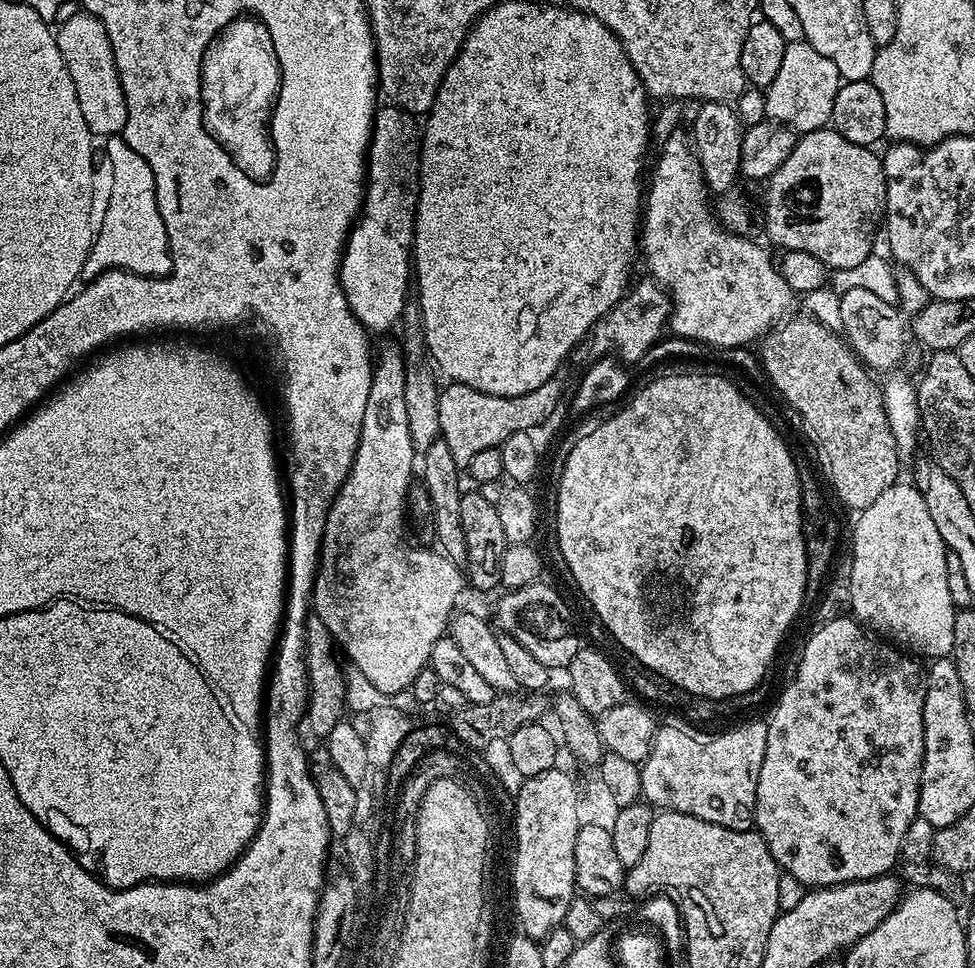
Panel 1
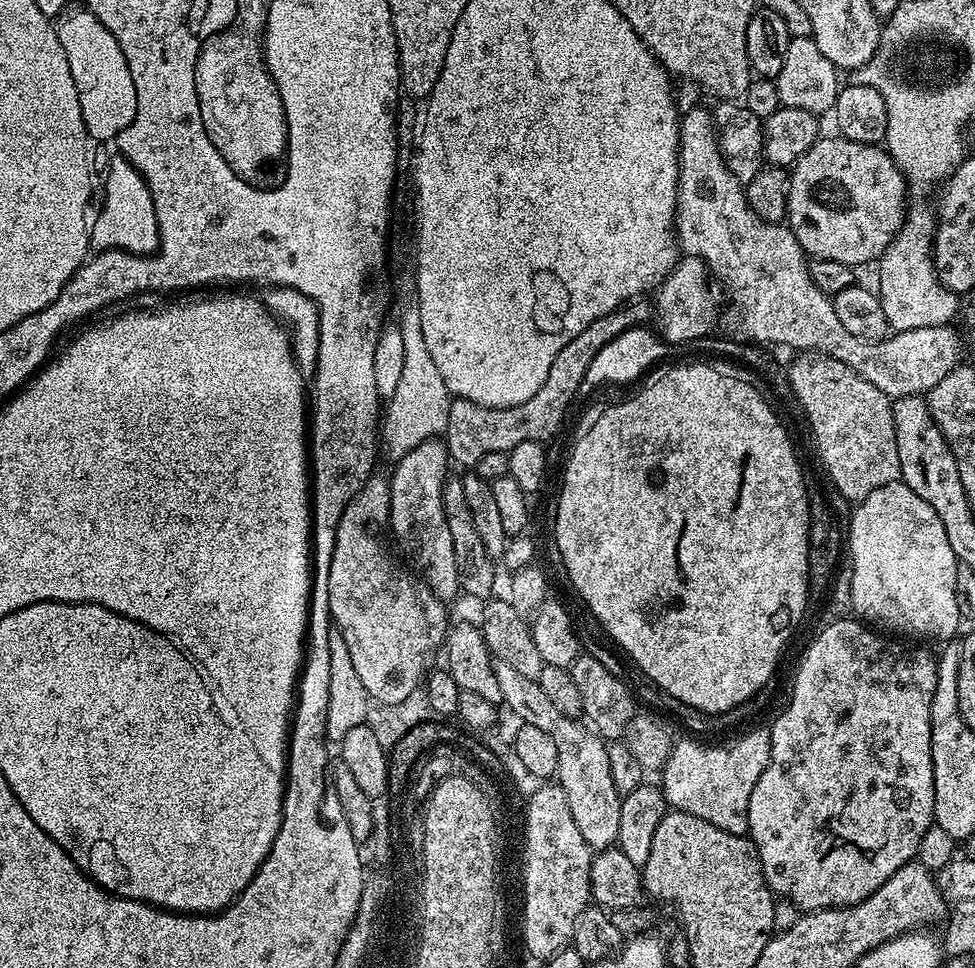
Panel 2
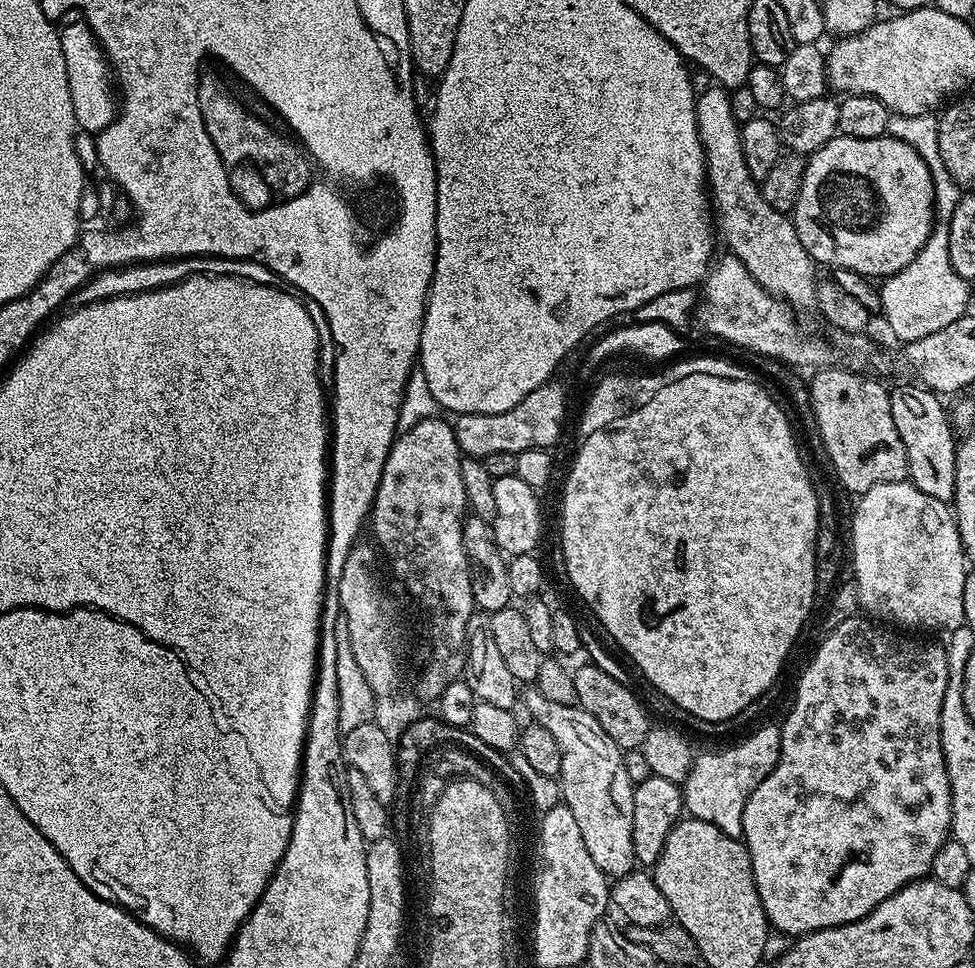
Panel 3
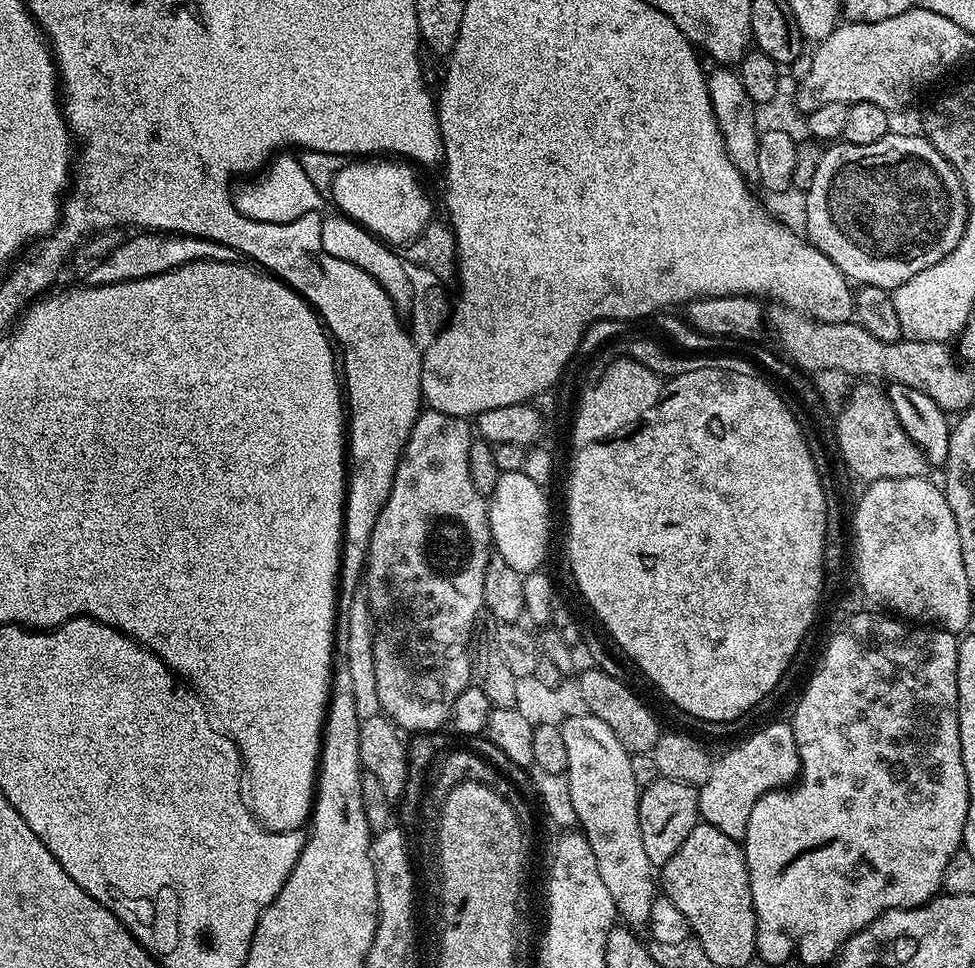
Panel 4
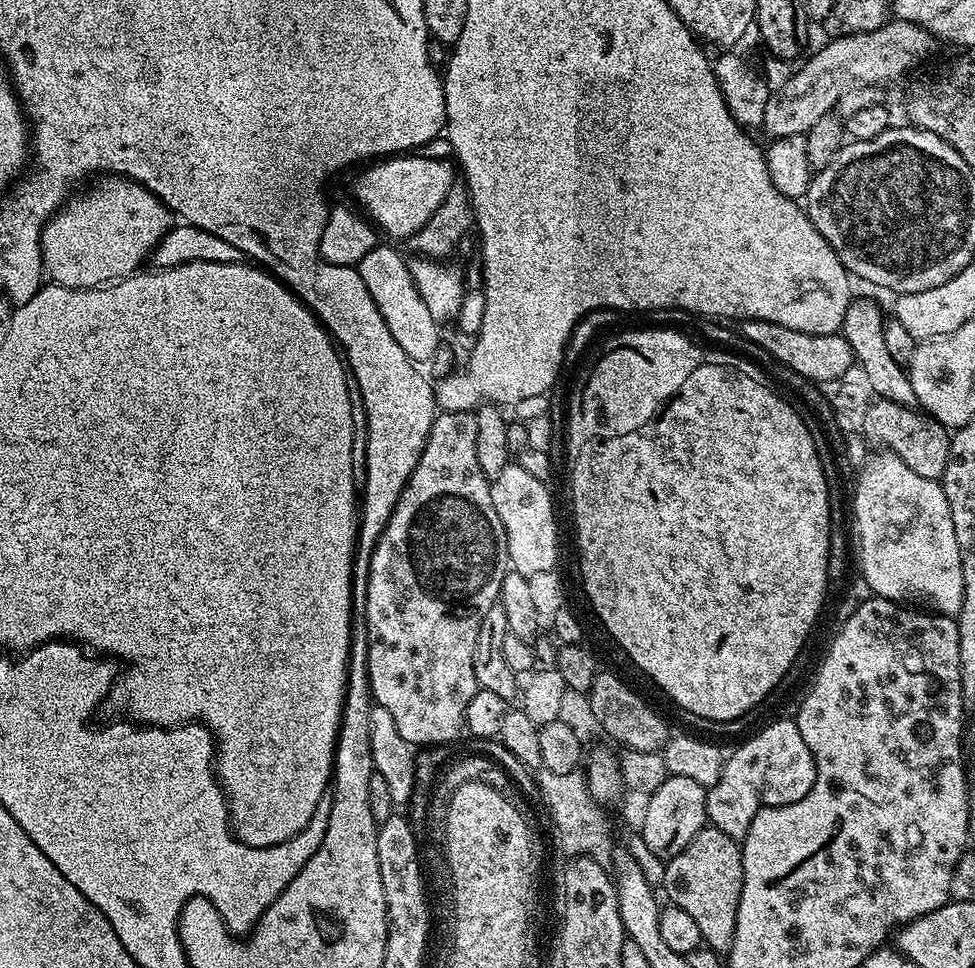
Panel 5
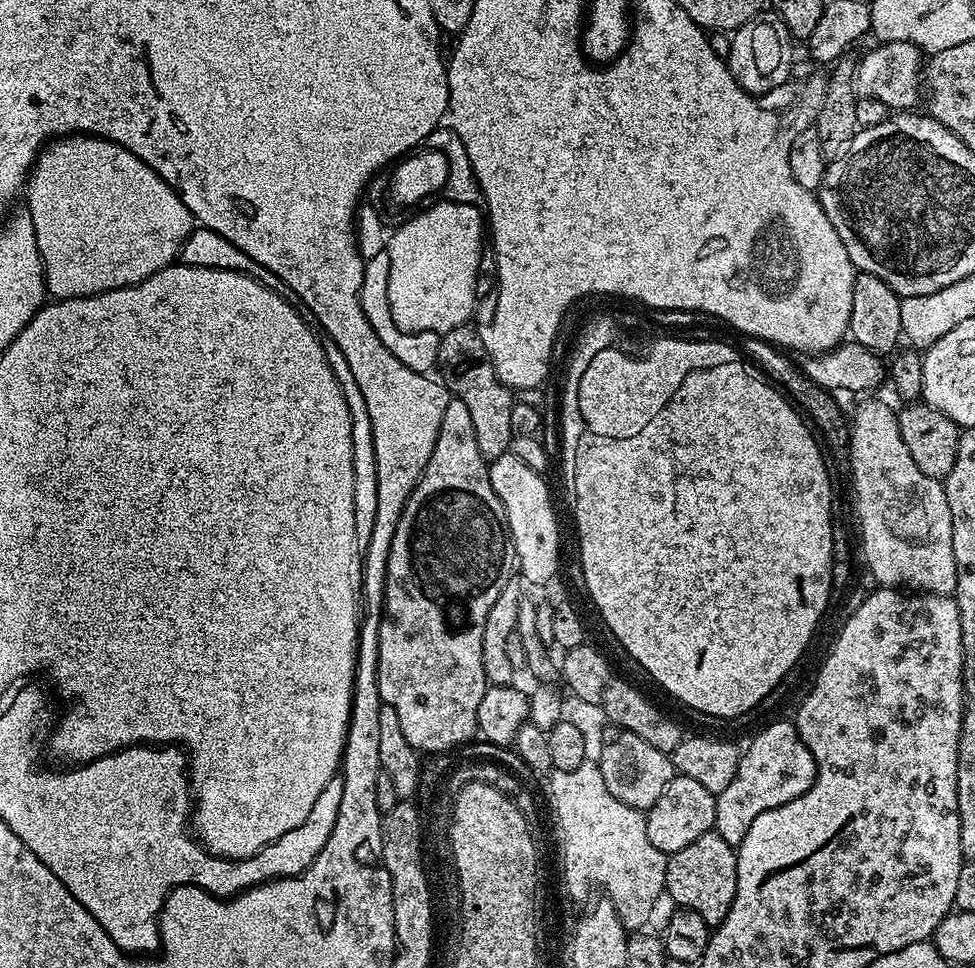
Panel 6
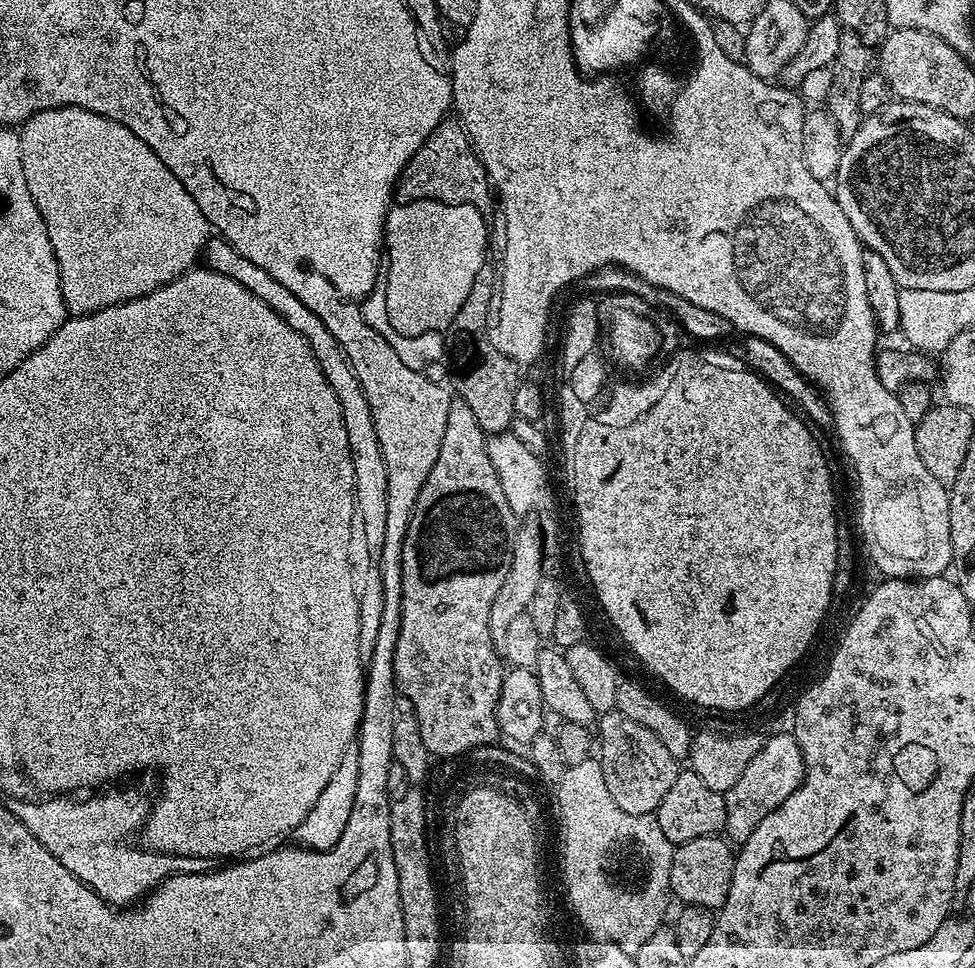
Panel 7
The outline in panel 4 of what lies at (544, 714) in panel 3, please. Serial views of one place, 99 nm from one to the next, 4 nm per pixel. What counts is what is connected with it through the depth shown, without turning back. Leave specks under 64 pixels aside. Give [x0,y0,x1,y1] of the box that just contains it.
[561,712,658,925]

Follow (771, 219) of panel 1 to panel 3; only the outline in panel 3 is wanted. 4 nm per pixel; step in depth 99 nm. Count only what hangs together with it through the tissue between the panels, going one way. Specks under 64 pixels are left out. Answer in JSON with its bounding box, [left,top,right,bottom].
[794,134,936,278]

